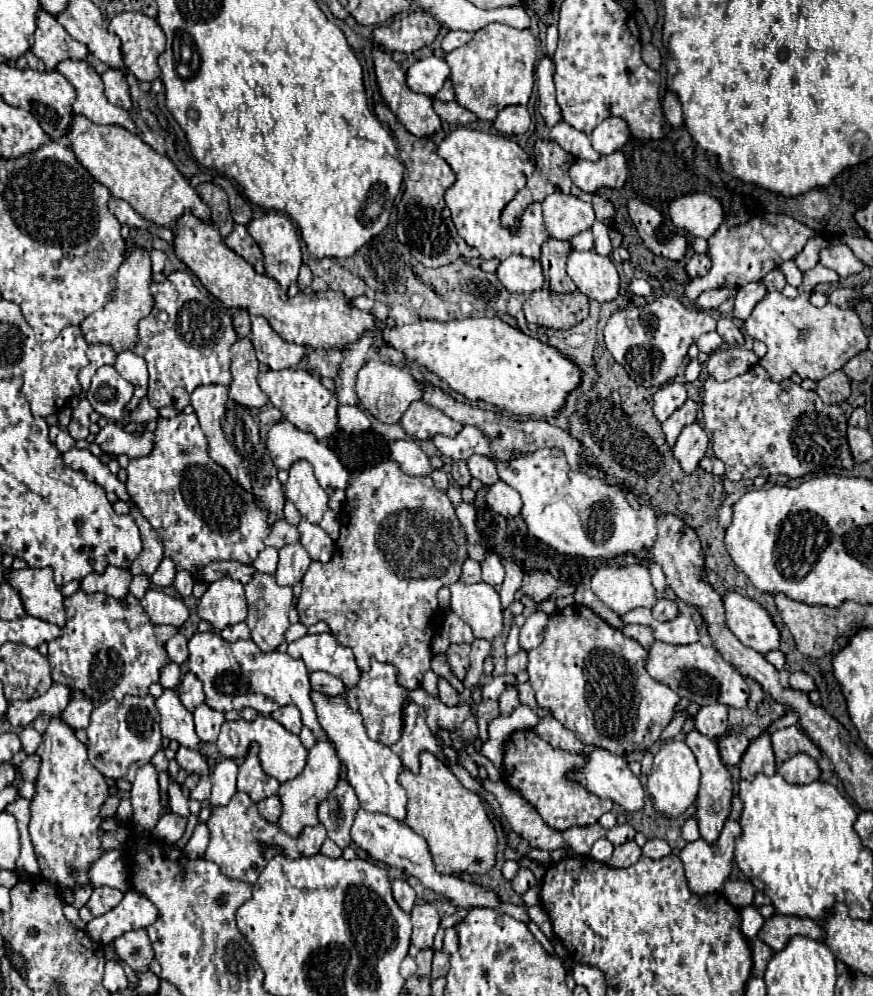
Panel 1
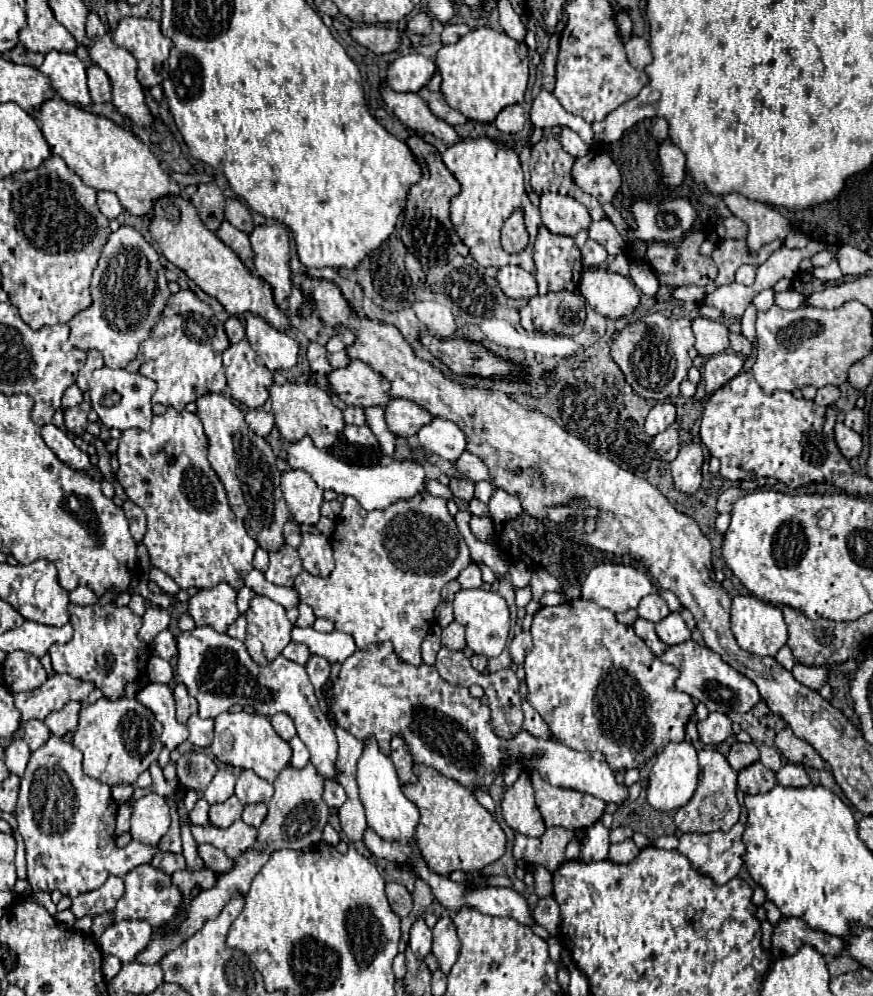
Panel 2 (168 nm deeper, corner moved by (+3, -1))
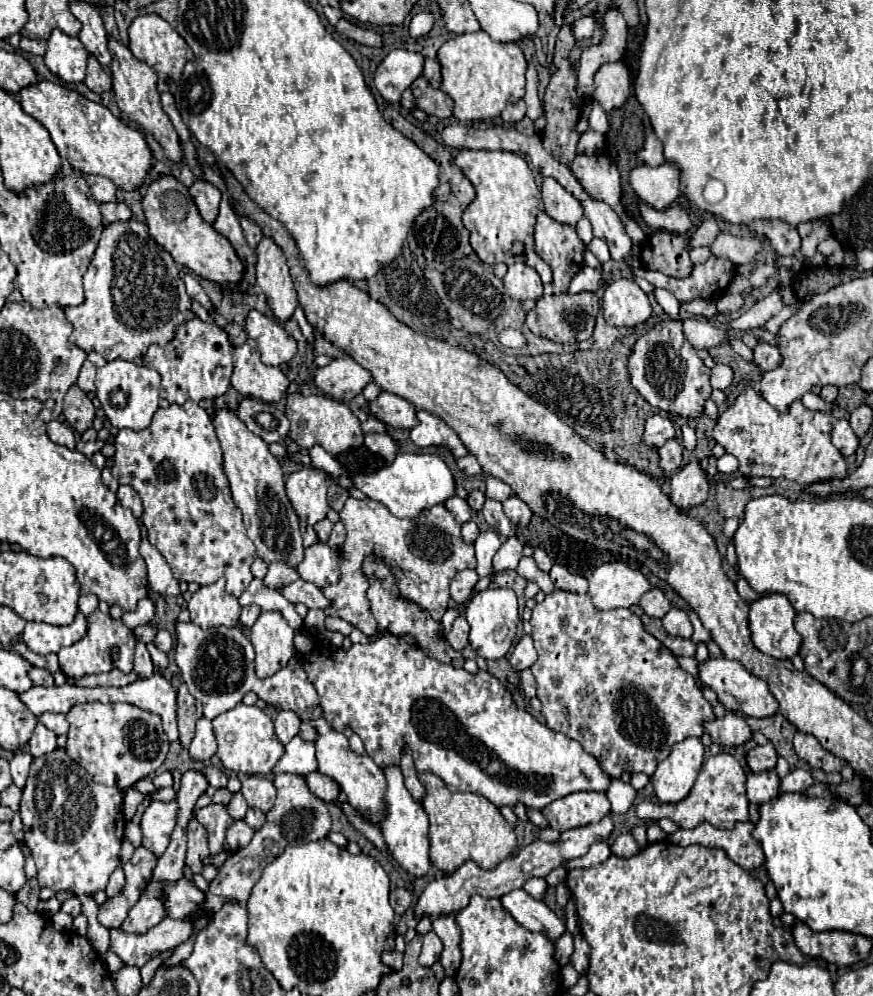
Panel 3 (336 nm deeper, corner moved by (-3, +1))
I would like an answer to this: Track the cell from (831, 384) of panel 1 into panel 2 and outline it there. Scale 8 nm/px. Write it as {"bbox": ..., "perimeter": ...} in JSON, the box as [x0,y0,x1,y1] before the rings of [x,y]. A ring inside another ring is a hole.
{"bbox":[813,385,839,405],"perimeter":[[[827,385],[827,387],[821,387],[817,391],[817,397],[813,401],[817,405],[833,405],[837,399],[839,399],[839,389],[833,385]]]}

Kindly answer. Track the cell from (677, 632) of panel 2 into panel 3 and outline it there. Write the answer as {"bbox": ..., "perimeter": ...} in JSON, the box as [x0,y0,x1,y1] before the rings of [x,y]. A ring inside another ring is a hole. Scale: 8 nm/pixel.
{"bbox":[663,607,693,639],"perimeter":[[[673,607],[665,617],[663,617],[663,627],[671,637],[683,637],[683,639],[691,639],[693,635],[693,627],[691,621],[687,617],[687,613],[683,609]]]}

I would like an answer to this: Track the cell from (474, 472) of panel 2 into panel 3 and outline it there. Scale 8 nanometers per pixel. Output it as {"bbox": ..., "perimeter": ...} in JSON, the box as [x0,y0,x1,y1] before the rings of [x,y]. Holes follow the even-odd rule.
{"bbox":[457,455,483,475],"perimeter":[[[465,455],[465,457],[457,459],[457,467],[461,471],[465,471],[467,475],[479,475],[479,473],[483,473],[483,469],[481,469],[479,461],[475,459],[475,455]]]}

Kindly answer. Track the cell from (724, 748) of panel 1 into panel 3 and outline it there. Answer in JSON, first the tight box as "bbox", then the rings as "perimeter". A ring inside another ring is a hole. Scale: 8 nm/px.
{"bbox":[747,743,777,773],"perimeter":[[[771,743],[767,745],[757,745],[755,749],[751,749],[747,753],[747,765],[751,771],[755,773],[761,773],[761,771],[769,771],[775,767],[775,761],[777,761],[777,753],[773,749]]]}

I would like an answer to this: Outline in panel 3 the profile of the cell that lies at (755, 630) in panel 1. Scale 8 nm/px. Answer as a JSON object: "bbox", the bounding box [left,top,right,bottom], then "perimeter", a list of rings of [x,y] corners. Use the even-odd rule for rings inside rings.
{"bbox":[749,593,801,659],"perimeter":[[[781,593],[763,595],[749,603],[749,631],[751,631],[751,643],[761,651],[775,659],[791,659],[799,653],[801,647],[801,635],[793,629],[793,617],[795,609]]]}

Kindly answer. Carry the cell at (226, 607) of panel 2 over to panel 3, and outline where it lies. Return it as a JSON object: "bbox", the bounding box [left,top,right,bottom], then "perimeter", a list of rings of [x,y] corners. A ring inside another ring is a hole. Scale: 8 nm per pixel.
{"bbox":[187,581,241,629],"perimeter":[[[225,581],[201,587],[193,593],[187,609],[191,613],[191,621],[203,629],[221,625],[235,627],[241,615],[241,605],[225,591]]]}

